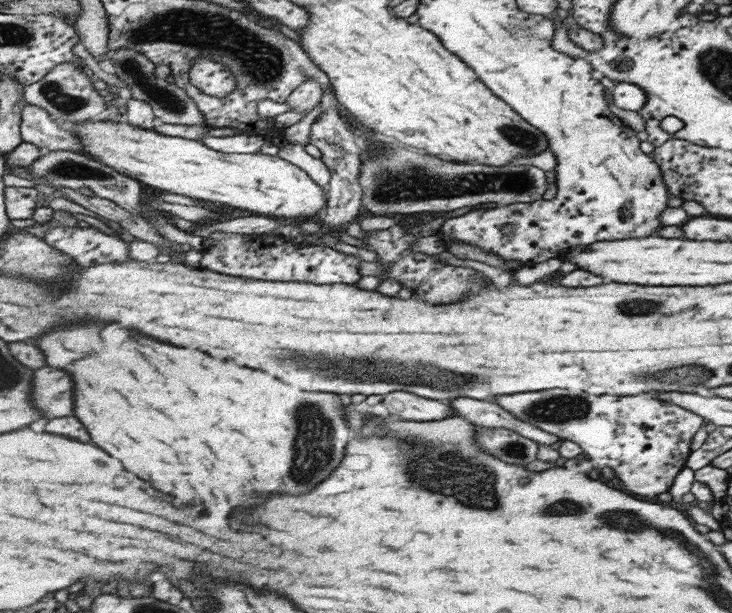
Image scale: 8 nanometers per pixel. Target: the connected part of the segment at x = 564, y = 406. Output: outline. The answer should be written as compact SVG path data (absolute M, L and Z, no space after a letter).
M555 388L547 392L523 392L515 396L499 396L494 402L525 422L557 434L562 440L576 442L591 461L599 460L599 466L609 466L629 491L644 497L655 497L671 488L673 478L684 467L685 460L689 459L689 446L693 443L693 434L705 422L703 417L689 409L659 400L650 393L615 396L615 392L613 394L603 392L603 396L599 396L599 392L573 392Z

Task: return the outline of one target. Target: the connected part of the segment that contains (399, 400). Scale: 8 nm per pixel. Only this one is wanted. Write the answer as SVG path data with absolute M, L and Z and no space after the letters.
M391 392L384 395L381 402L390 415L396 414L402 420L433 422L433 420L445 420L455 416L455 410L451 406L445 406L439 400L427 400L411 392Z

